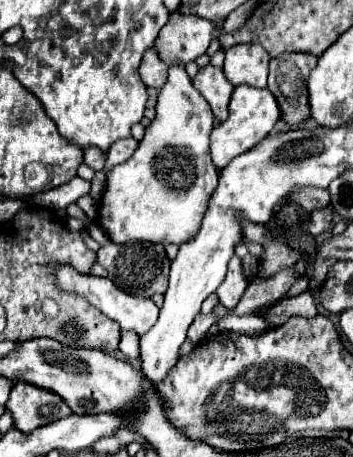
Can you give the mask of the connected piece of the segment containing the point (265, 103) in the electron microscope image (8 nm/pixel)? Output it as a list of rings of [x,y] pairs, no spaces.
[[[241,85],[233,91],[231,103],[229,103],[229,119],[225,123],[219,123],[211,131],[211,157],[217,169],[223,169],[233,157],[249,151],[253,145],[257,145],[261,139],[265,139],[275,123],[281,119],[281,109],[277,105],[275,95],[269,89],[257,89],[249,85]]]

